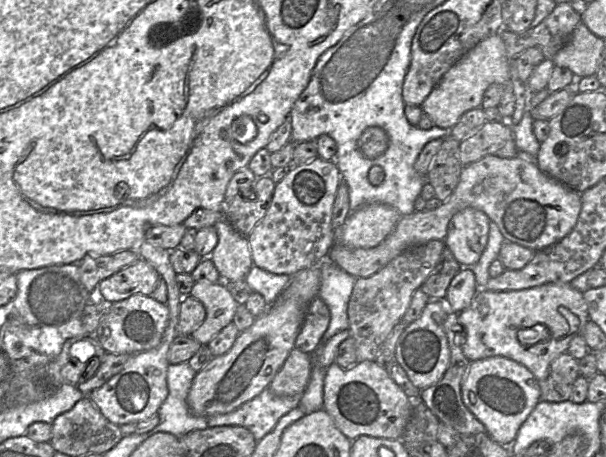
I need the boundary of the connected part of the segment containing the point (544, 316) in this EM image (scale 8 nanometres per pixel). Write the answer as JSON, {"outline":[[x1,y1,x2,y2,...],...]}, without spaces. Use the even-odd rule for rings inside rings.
{"outline":[[549,283,512,291,490,291,477,285,477,290,469,307,458,314,466,334,465,357,470,362,493,356,511,359,525,366,540,383,551,372,553,360,567,352,571,340,582,335,589,321,584,295,570,283],[536,324,544,325,539,328,549,332,548,339,533,346,523,346,518,340,518,331]]}

